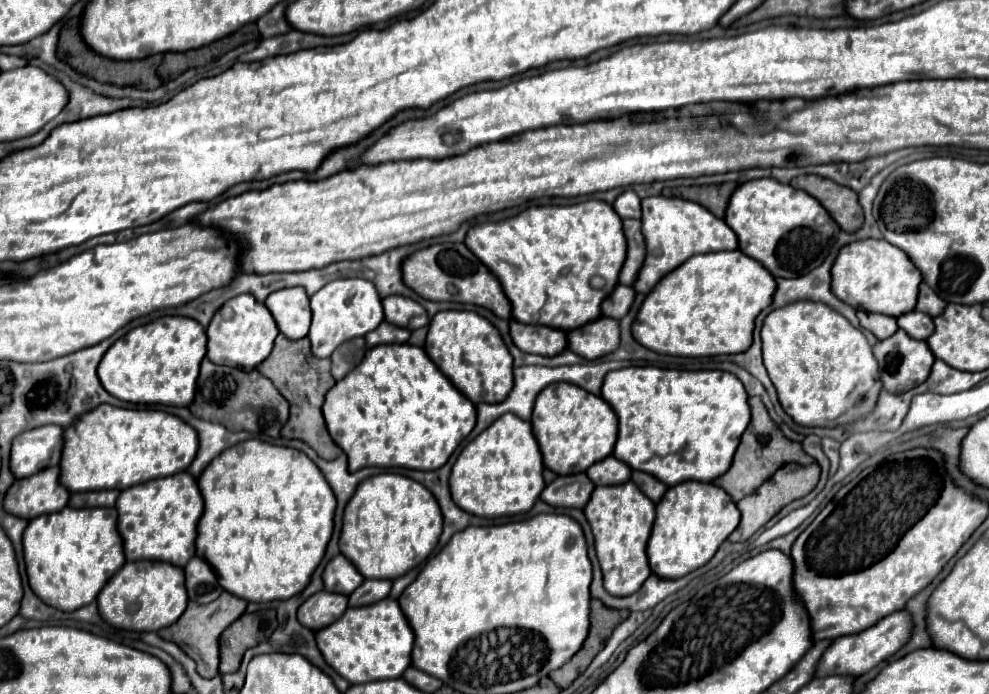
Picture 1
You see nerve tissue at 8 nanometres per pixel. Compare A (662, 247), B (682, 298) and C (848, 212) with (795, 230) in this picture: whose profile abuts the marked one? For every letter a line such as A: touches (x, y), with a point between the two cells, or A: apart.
A: touches (733, 231)
B: touches (757, 261)
C: touches (819, 203)

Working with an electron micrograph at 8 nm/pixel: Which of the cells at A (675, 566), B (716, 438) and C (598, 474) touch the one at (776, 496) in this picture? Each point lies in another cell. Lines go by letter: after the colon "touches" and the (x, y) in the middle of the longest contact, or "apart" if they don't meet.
A: touches (737, 524)
B: apart
C: apart

